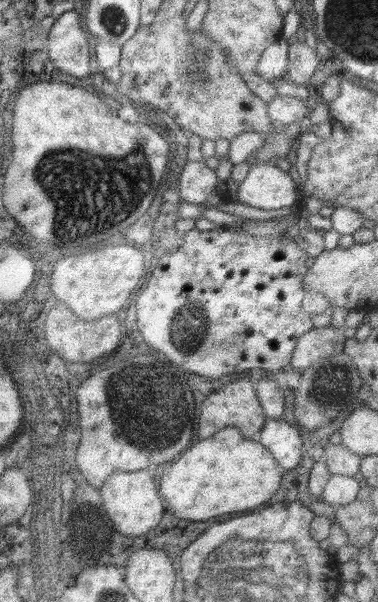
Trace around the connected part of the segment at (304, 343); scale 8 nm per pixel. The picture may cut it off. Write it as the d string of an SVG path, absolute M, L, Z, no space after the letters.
M330 326L311 328L297 338L293 348L290 365L293 369L302 370L321 359L342 352L345 336L342 329Z

